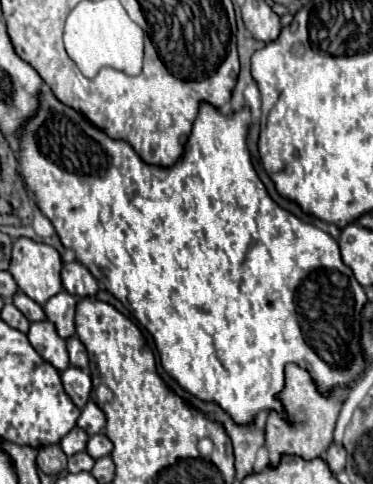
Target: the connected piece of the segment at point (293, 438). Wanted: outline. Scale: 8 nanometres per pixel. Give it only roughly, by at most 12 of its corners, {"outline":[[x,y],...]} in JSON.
{"outline":[[286,365],[270,411],[272,465],[284,453],[320,457],[350,387],[320,393],[310,373]]}

